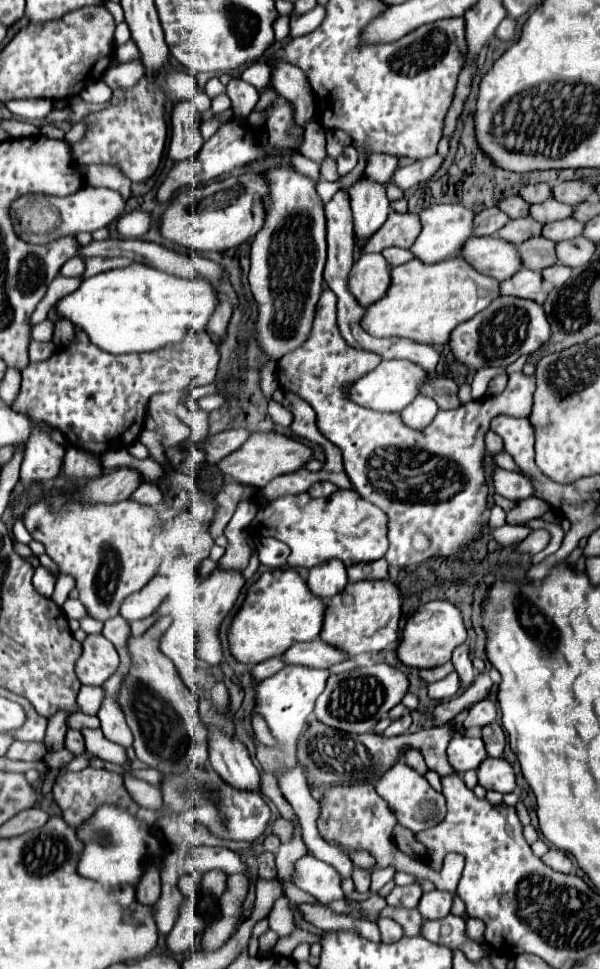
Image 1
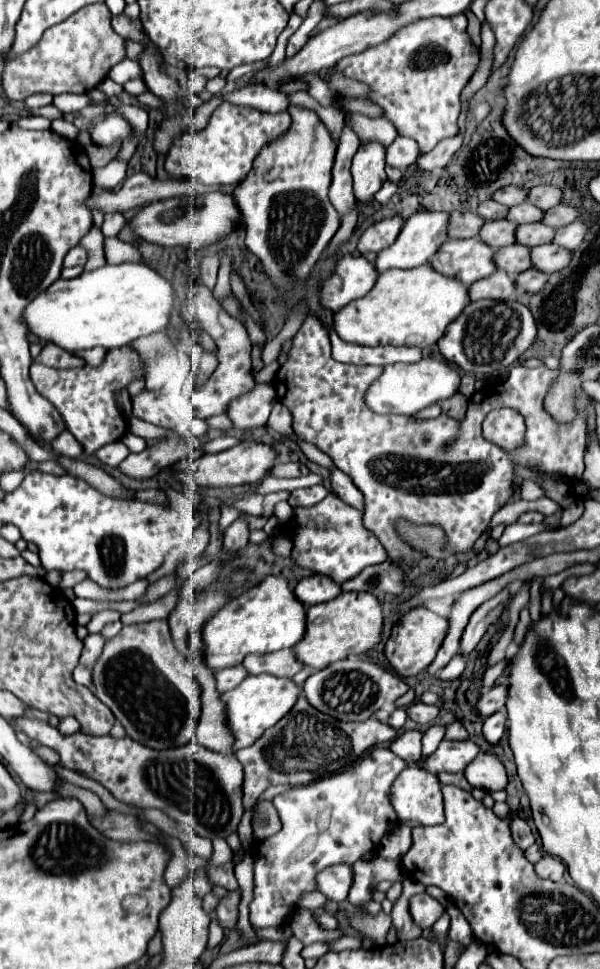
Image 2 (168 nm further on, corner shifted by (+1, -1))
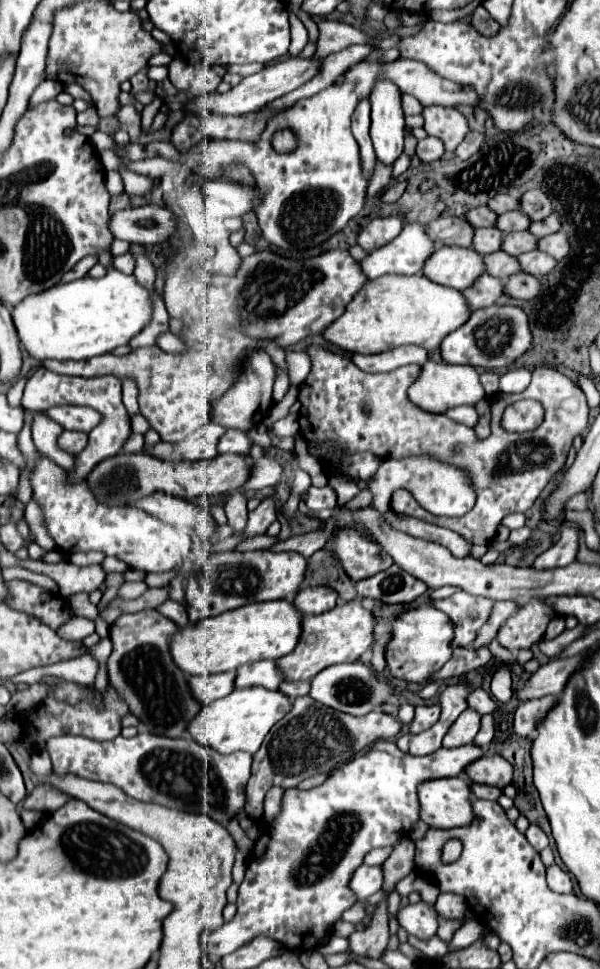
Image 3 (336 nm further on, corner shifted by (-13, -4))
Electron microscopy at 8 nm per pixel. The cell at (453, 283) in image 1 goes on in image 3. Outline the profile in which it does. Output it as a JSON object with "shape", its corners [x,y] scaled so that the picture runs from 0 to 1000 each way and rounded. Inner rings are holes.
{"shape":[[[647,283],[610,291],[577,316],[577,322],[540,341],[540,349],[577,363],[630,365],[670,355],[693,355],[713,363],[730,361],[737,349],[783,328],[783,316],[767,299],[713,289],[707,283]]]}

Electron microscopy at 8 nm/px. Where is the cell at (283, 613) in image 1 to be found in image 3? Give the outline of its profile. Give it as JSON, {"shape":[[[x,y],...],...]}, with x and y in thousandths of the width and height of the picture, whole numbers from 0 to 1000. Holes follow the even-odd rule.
{"shape":[[[480,619],[427,621],[403,627],[380,630],[367,636],[340,638],[337,642],[300,648],[287,658],[287,679],[297,689],[320,698],[347,698],[397,691],[410,683],[430,683],[440,679],[463,681],[470,675],[483,675],[497,665],[497,642],[503,636]]]}

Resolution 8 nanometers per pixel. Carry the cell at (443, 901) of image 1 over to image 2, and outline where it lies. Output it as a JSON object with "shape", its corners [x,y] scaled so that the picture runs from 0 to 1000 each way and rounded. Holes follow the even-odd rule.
{"shape":[[[697,922],[697,924],[683,926],[680,938],[683,938],[690,955],[697,955],[700,959],[720,957],[727,953],[727,948],[740,942],[740,936],[727,928],[720,928],[713,922]]]}

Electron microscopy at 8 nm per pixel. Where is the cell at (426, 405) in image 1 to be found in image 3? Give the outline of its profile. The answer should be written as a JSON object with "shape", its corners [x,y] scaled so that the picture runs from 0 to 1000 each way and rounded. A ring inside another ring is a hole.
{"shape":[[[763,419],[763,421],[750,421],[750,423],[743,425],[743,429],[753,431],[753,433],[760,433],[760,436],[767,436],[767,438],[783,440],[783,442],[797,436],[797,427],[793,427],[790,419]]]}

